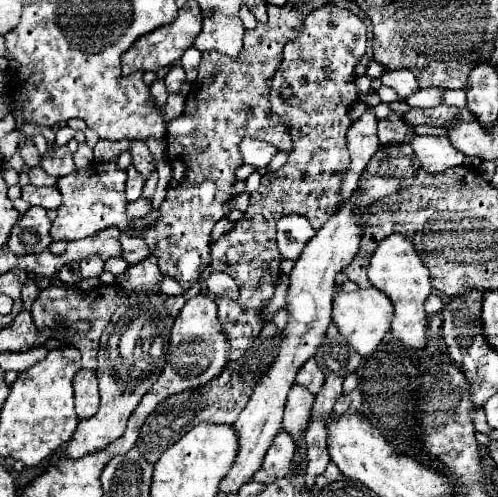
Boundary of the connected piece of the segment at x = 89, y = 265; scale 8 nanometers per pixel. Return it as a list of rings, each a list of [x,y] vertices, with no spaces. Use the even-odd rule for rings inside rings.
[[[91,256],[87,260],[81,260],[79,266],[81,266],[83,278],[99,278],[99,274],[103,272],[103,262],[99,256]]]

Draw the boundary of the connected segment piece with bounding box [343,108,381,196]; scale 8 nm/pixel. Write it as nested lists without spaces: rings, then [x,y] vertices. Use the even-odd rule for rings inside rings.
[[[367,108],[363,116],[349,128],[349,154],[351,154],[351,166],[345,172],[343,180],[343,196],[349,196],[353,188],[357,188],[357,182],[369,164],[371,156],[379,150],[379,140],[377,140],[377,118],[373,114],[373,108]]]

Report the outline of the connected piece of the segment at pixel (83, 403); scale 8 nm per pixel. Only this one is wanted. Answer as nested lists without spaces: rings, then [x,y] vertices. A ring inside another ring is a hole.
[[[79,370],[73,378],[77,418],[91,418],[99,410],[97,376],[93,370]]]

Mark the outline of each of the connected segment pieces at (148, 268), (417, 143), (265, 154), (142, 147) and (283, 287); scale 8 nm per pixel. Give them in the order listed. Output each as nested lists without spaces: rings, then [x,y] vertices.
[[[149,256],[143,262],[129,266],[127,272],[117,276],[117,284],[133,292],[159,292],[161,270],[157,268],[157,258]]]
[[[415,136],[411,140],[415,156],[427,172],[443,172],[447,168],[463,164],[465,156],[453,148],[445,136]]]
[[[243,138],[239,144],[241,156],[243,156],[243,164],[251,164],[255,168],[265,168],[273,156],[277,154],[277,148],[267,144],[267,142],[259,142],[255,138]]]
[[[131,140],[129,154],[133,156],[133,166],[135,166],[145,178],[149,178],[149,174],[155,170],[155,160],[153,160],[153,156],[151,156],[147,144],[141,142],[141,140]]]
[[[289,278],[277,280],[277,288],[275,288],[275,294],[273,294],[273,300],[265,306],[265,320],[271,320],[277,310],[285,308],[283,302],[287,298],[287,290],[289,290]]]

